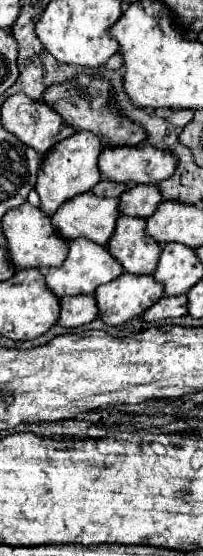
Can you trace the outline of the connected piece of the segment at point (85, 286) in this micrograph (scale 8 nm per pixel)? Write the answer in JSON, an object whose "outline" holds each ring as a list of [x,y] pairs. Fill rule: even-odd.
{"outline":[[[77,238],[77,240],[71,240],[67,260],[59,268],[49,268],[45,274],[45,280],[51,292],[63,298],[63,296],[75,296],[75,294],[93,294],[97,286],[107,284],[121,274],[123,274],[123,266],[109,254],[105,246],[95,244],[87,238]]]}

